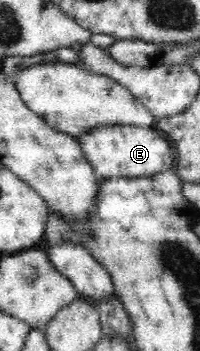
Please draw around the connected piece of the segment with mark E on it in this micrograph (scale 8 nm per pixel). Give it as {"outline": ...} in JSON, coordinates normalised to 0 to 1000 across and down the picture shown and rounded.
{"outline":[[[485,356],[465,370],[395,385],[380,396],[405,413],[425,450],[470,476],[485,507],[765,501],[790,490],[880,479],[870,419],[795,370],[760,359],[705,365],[655,356]]]}

